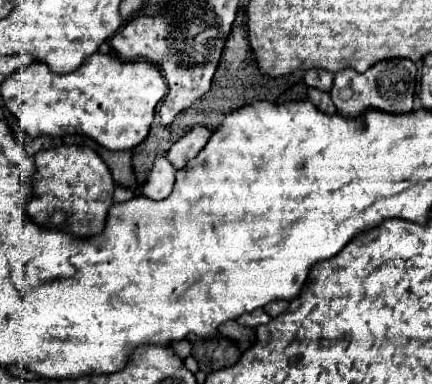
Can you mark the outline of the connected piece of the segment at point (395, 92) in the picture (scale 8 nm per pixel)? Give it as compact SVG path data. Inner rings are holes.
M390 59L390 61L376 63L366 73L356 73L350 69L336 73L330 95L332 95L334 105L338 107L338 113L344 117L358 117L370 109L378 109L378 111L386 111L386 113L408 113L408 111L412 111L414 87L416 87L416 65L410 59ZM342 87L350 87L354 91L352 99L342 101L338 97L338 91Z

